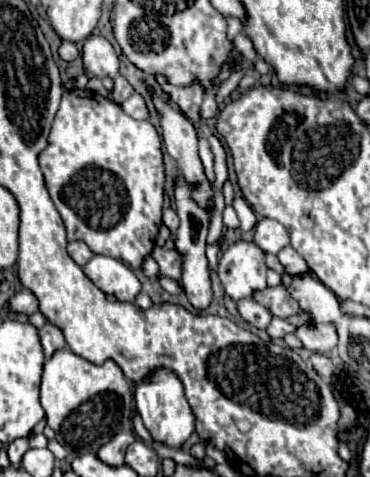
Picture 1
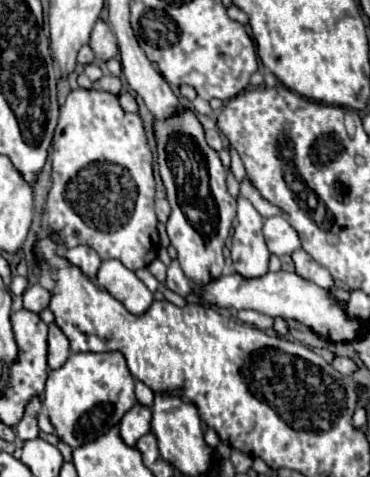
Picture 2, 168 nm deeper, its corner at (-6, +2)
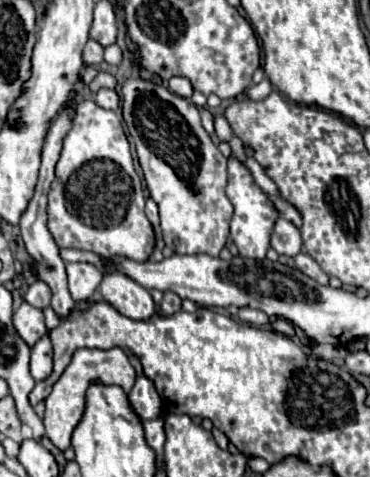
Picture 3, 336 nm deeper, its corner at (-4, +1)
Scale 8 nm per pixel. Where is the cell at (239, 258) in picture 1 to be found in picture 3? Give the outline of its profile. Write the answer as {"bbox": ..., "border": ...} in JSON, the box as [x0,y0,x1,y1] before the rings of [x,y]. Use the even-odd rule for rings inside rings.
{"bbox":[226,159,278,259],"border":[[[228,159],[228,187],[226,195],[230,203],[234,205],[234,217],[230,221],[230,237],[234,245],[238,247],[240,257],[250,257],[250,259],[264,259],[266,251],[270,249],[270,231],[274,227],[274,221],[278,219],[278,213],[274,211],[272,203],[268,201],[266,193],[252,181],[248,169],[240,165],[236,159]]]}

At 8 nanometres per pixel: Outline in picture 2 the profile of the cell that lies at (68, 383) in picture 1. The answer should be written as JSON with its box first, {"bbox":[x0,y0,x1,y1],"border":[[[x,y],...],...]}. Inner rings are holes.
{"bbox":[44,352,134,448],"border":[[[122,352],[70,354],[66,364],[58,370],[52,370],[46,380],[44,408],[48,410],[56,436],[70,448],[78,448],[108,432],[108,428],[120,422],[134,404],[134,378]]]}

